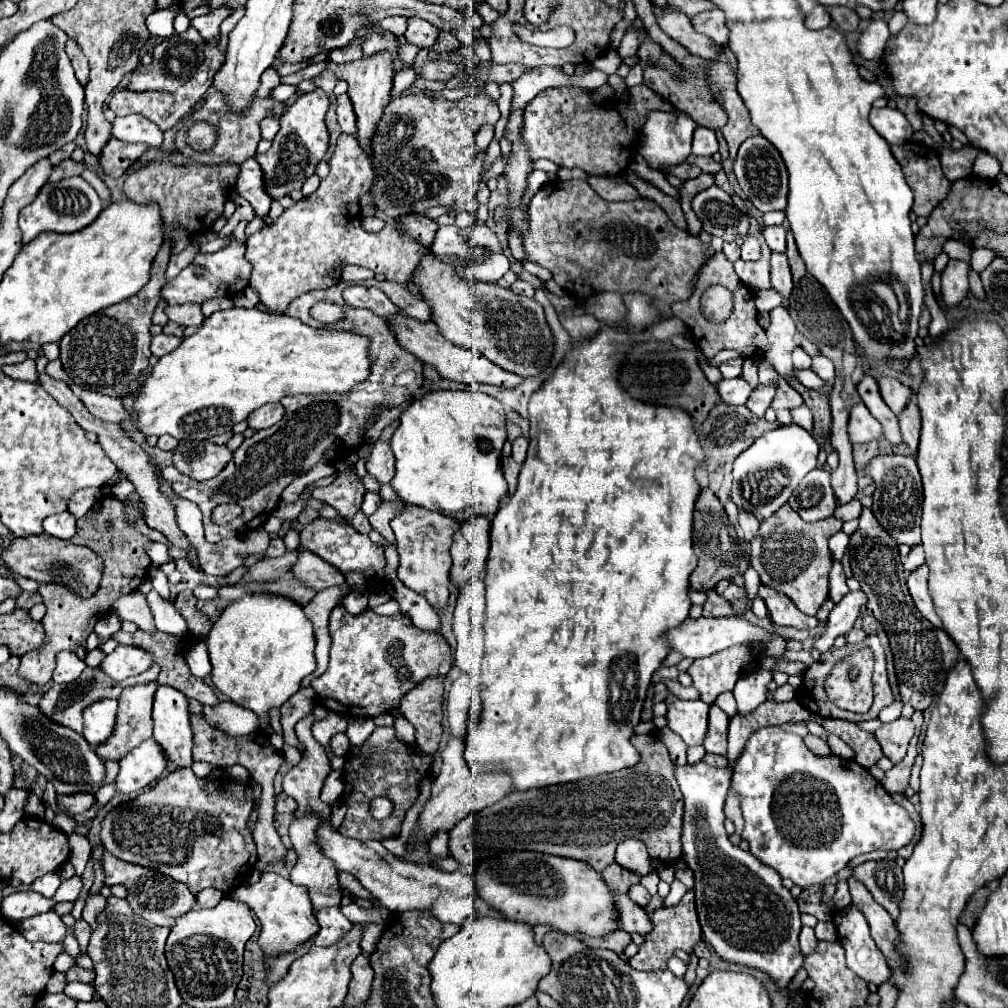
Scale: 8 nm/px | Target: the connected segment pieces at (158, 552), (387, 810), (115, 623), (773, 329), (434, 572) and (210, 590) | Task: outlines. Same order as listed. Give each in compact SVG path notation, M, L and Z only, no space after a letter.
M148 541L148 543L144 545L144 551L146 551L146 555L152 559L154 565L164 565L164 563L170 563L170 561L172 561L172 559L168 557L168 547L166 547L164 543L160 543L160 541Z
M374 799L370 805L370 811L374 815L374 819L386 819L392 813L392 803L390 799Z
M104 615L102 619L98 619L94 631L100 639L100 643L106 643L114 633L118 633L122 627L122 621L116 617L116 615Z
M782 306L770 311L770 327L766 329L770 347L766 353L766 363L770 363L780 377L794 377L792 373L792 351L796 347L794 335L797 329L788 310Z
M406 503L404 509L392 519L390 525L396 535L396 553L400 557L398 579L414 593L426 597L426 601L436 611L442 611L442 607L448 605L448 595L450 595L448 571L452 565L452 559L450 559L452 535L458 531L460 523L442 513Z
M198 585L194 589L194 597L198 601L212 601L216 597L216 587L210 587L210 585Z

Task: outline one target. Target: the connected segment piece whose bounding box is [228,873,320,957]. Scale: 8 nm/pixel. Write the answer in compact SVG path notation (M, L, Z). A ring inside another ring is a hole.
M264 873L262 879L254 885L240 885L228 897L234 897L236 901L246 903L260 921L260 937L258 945L264 955L278 957L282 953L296 951L306 941L310 941L318 933L318 921L314 917L314 907L310 903L306 887L294 885L290 879L284 879L276 873Z

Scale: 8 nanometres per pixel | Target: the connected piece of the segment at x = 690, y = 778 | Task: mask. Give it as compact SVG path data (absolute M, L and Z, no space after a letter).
M696 763L696 765L676 767L674 775L684 795L682 857L690 865L696 877L694 893L696 893L696 909L704 941L710 943L716 955L720 955L726 963L736 963L764 971L776 983L778 989L784 989L796 977L796 973L802 969L804 963L804 955L798 945L798 935L802 929L800 911L796 899L782 885L782 877L772 867L766 867L762 861L754 859L754 855L732 845L728 839L728 833L724 829L724 799L730 787L730 775L732 775L730 767L718 769L706 763Z

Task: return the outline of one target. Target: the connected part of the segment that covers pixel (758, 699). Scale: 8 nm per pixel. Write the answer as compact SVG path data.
M754 669L742 679L738 679L734 687L734 697L738 703L738 713L750 713L762 703L762 695L766 695L766 683L772 681L770 671L766 669Z

